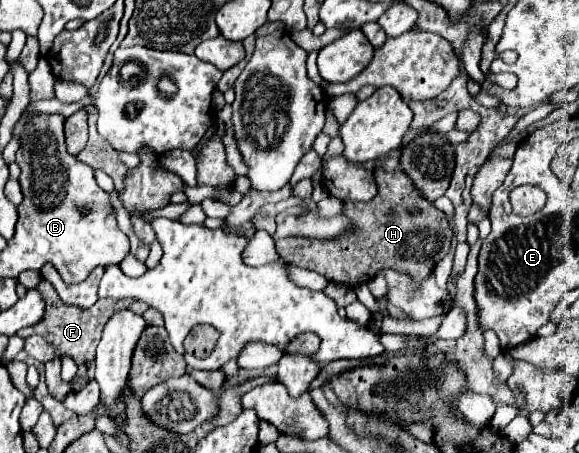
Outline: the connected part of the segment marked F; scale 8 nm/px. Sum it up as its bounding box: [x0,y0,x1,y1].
[18,281,136,365]

